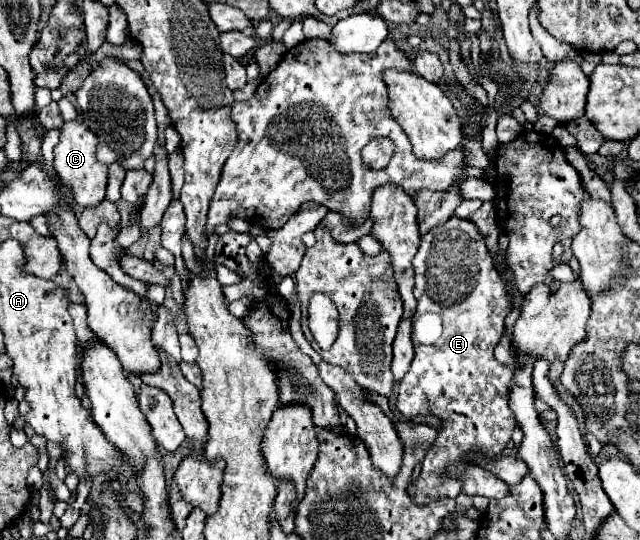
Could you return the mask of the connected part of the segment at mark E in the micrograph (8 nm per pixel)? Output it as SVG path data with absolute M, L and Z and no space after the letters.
M452 215L444 225L438 225L434 229L430 229L428 233L422 235L422 241L420 241L420 249L418 253L414 255L414 261L412 261L412 267L414 267L414 273L416 273L416 285L414 285L414 297L418 299L418 307L416 307L416 313L412 317L412 343L414 343L414 361L408 369L408 373L404 375L404 379L398 383L398 411L406 417L416 417L416 415L436 415L444 421L444 425L438 429L438 439L434 441L434 445L428 449L424 461L422 461L422 473L418 477L418 483L416 485L408 485L408 493L414 497L414 501L418 503L426 503L426 501L432 501L432 499L442 499L442 497L456 497L460 493L460 485L458 481L442 481L442 469L446 469L446 465L452 465L452 463L460 463L462 457L470 451L470 449L482 449L484 453L488 453L488 457L498 457L504 449L506 449L506 441L510 439L512 435L512 429L514 429L514 413L510 409L510 383L512 383L512 377L514 377L514 371L512 367L508 365L502 365L494 359L494 347L498 345L502 333L504 333L504 319L506 315L514 309L512 305L512 299L508 297L508 285L504 283L504 279L498 275L496 267L494 267L494 259L490 257L486 245L484 245L484 237L478 233L476 225L472 225L470 219L460 219L456 215Z

